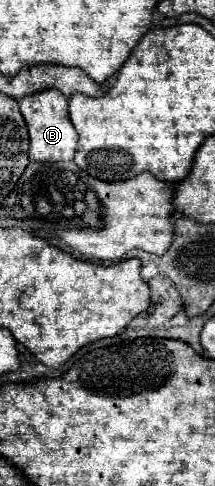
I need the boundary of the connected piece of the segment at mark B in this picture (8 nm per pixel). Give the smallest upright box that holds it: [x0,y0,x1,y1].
[19,88,77,162]

